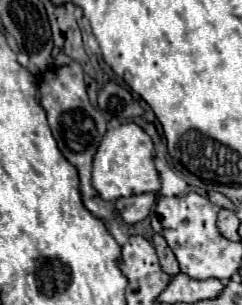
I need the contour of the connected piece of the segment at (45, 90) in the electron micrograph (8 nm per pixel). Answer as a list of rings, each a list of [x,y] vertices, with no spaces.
[[[72,62],[70,66],[60,66],[54,70],[48,70],[42,80],[40,80],[40,104],[48,114],[48,122],[52,128],[52,134],[62,150],[62,154],[68,158],[68,162],[72,162],[78,168],[80,174],[80,194],[82,194],[82,202],[84,206],[98,216],[100,220],[112,216],[114,212],[114,204],[102,200],[96,190],[92,188],[90,182],[90,174],[92,174],[92,160],[94,154],[98,150],[98,144],[102,140],[102,136],[106,134],[106,120],[100,114],[100,110],[92,108],[88,94],[86,94],[86,84],[84,84],[84,74],[82,74],[82,66],[78,62]]]

